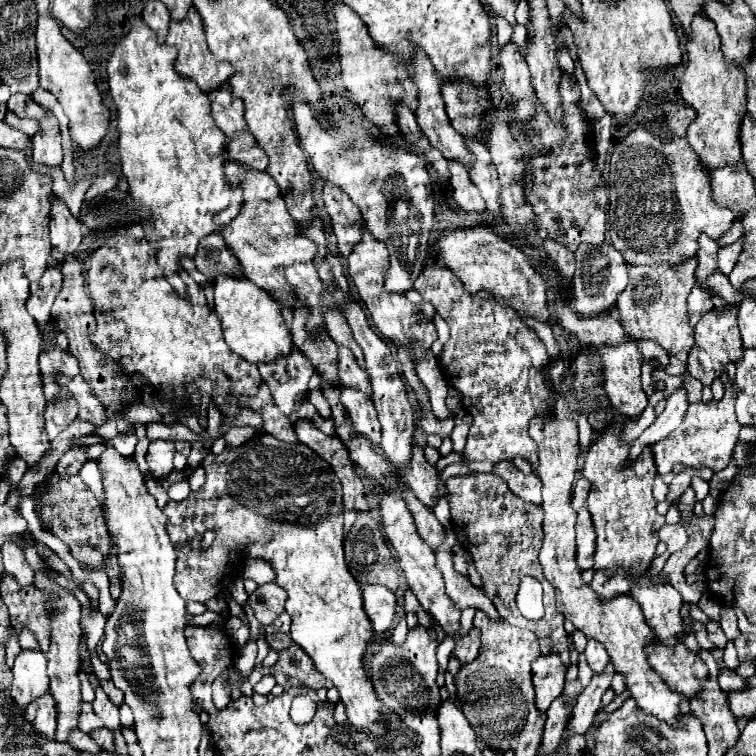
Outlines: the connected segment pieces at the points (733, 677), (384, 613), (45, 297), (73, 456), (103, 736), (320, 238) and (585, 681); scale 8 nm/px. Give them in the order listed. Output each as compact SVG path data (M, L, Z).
M723 670L721 676L719 676L719 686L723 688L723 692L735 692L735 690L743 690L747 686L747 680L743 680L741 676L737 676L735 672L731 670Z
M361 584L363 588L363 602L365 612L373 622L373 628L377 634L385 634L393 628L393 620L397 614L397 596L383 588L373 584Z
M55 268L47 270L41 280L31 284L31 296L27 300L27 312L35 318L39 328L45 328L51 322L51 306L57 292L63 286L63 274Z
M71 446L65 454L63 454L63 458L57 462L57 468L55 468L55 472L59 474L59 476L67 476L67 474L79 474L79 470L81 470L81 466L87 462L87 456L81 452L81 448L77 448L77 446Z
M99 728L99 730L95 730L95 732L91 734L91 738L95 738L95 742L97 742L101 748L105 748L105 750L109 750L109 752L115 750L113 730L109 730L109 728Z
M315 220L315 224L311 224L311 228L301 228L301 232L309 240L319 244L319 248L325 248L325 232L323 232L323 222L321 220Z
M580 653L578 656L578 680L580 681L583 689L586 688L594 675L594 672L591 670L587 664L585 654Z

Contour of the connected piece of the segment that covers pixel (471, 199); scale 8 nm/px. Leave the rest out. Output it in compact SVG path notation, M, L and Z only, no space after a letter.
M449 164L449 170L455 206L463 212L485 212L485 200L479 196L479 190L471 182L463 164Z

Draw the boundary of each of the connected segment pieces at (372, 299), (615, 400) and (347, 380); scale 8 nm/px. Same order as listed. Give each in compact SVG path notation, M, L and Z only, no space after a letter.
M363 228L363 240L355 246L355 252L347 258L347 262L349 262L349 276L353 278L353 284L361 296L363 304L367 306L371 320L373 320L375 328L379 330L379 334L385 340L389 340L395 348L405 346L407 350L411 348L411 344L415 340L419 340L423 344L423 348L429 352L431 344L437 340L435 324L431 320L427 320L425 316L417 316L415 306L405 298L405 294L391 294L385 290L383 274L389 264L387 246L383 246L383 242L375 242L371 232L367 232L367 228Z
M627 340L619 346L605 346L605 344L593 346L591 352L597 354L603 360L605 388L607 388L607 394L611 396L613 408L619 414L627 416L629 420L637 420L641 416L641 412L645 410L645 406L647 406L647 394L641 388L641 364L643 364L641 350L633 344L633 340Z
M339 346L339 380L347 388L361 390L371 400L371 382L369 374L359 368L355 356L345 346Z

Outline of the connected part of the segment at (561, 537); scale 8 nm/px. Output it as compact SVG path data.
M557 392L557 404L553 408L553 418L535 418L529 428L529 436L539 446L539 468L535 470L537 476L543 482L543 546L539 552L539 562L543 568L545 578L553 584L557 594L557 612L563 614L565 620L569 620L577 630L581 630L589 640L597 640L605 646L609 652L611 664L615 672L627 676L625 686L635 698L637 706L673 728L677 728L681 722L679 718L685 714L681 710L681 696L675 696L671 688L667 688L665 680L651 668L647 662L645 648L655 642L655 636L651 636L651 628L647 626L643 612L639 604L631 596L619 596L611 600L611 604L599 604L595 600L595 592L591 592L591 586L583 584L581 572L575 560L575 520L577 512L571 508L569 496L571 486L575 480L577 460L579 460L579 444L577 444L577 424L573 422L573 412L569 410L569 404L565 398Z

